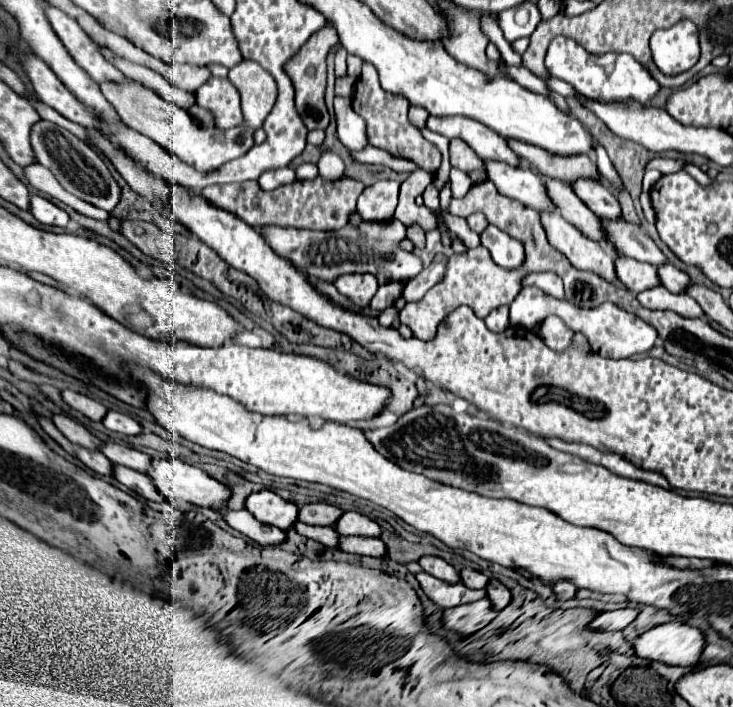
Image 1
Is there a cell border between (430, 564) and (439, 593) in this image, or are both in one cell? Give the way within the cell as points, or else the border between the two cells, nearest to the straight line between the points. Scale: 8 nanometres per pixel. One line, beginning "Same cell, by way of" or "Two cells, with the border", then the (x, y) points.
Two cells, with the border (423, 571), (425, 571), (427, 574), (432, 574), (435, 578), (438, 578), (439, 580), (444, 580), (449, 584), (456, 584), (457, 582), (461, 581)

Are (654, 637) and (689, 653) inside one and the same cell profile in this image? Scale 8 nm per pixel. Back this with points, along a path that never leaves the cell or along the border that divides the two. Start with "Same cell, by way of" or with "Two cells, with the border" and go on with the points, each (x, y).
Same cell, by way of (671, 643)

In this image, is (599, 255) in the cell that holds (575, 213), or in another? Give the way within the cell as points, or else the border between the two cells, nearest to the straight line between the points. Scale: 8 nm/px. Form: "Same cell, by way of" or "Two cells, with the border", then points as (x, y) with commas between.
Two cells, with the border (556, 211), (567, 222), (575, 226), (577, 230), (585, 234), (587, 238), (591, 238), (595, 242), (604, 243)

